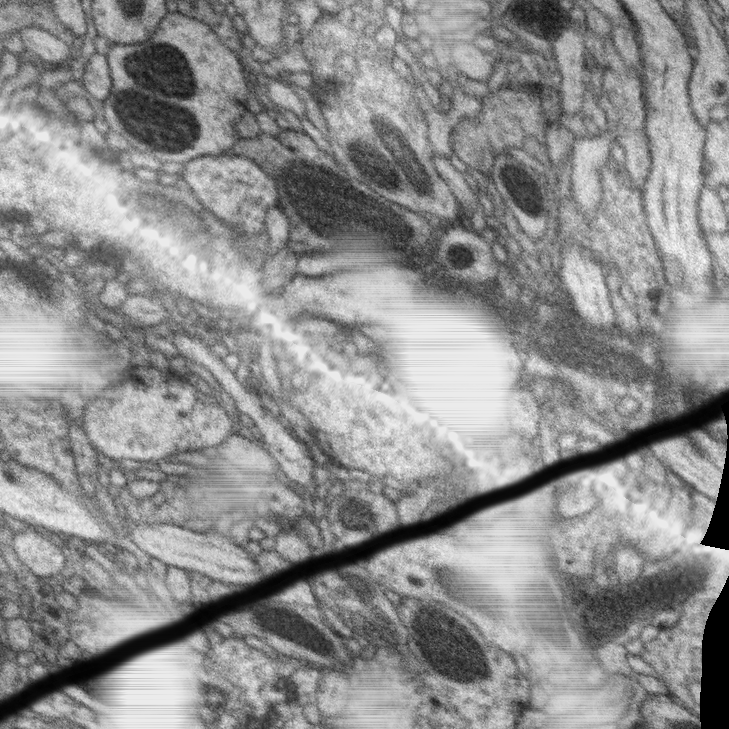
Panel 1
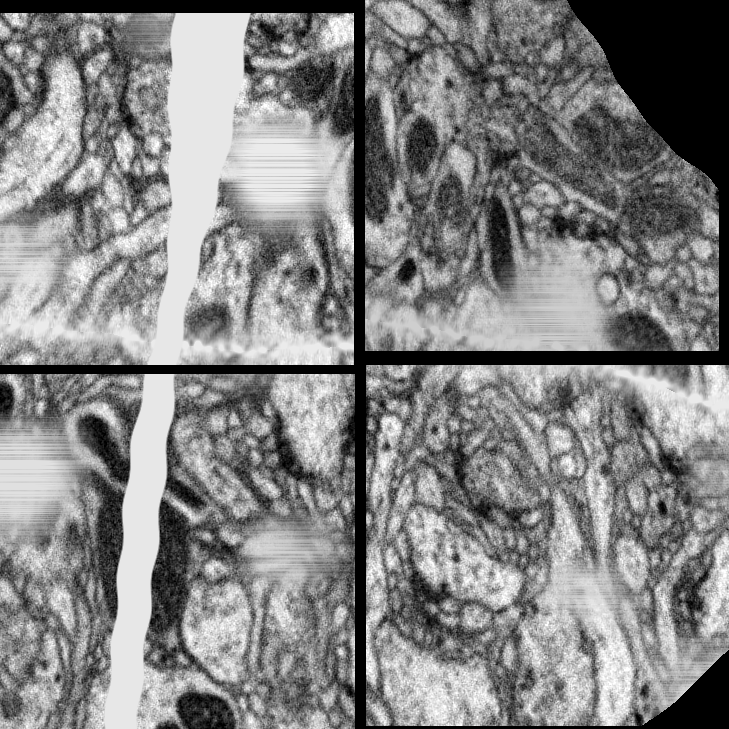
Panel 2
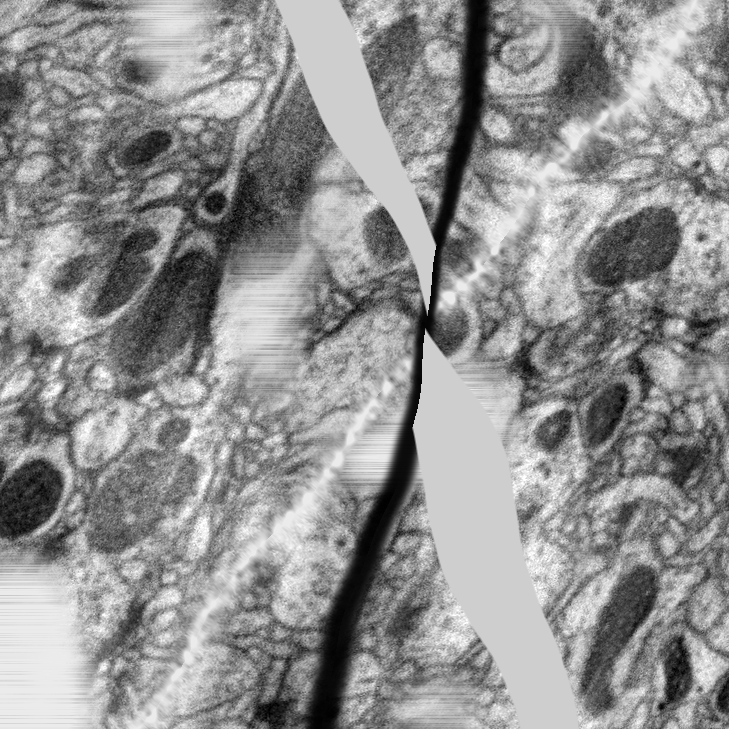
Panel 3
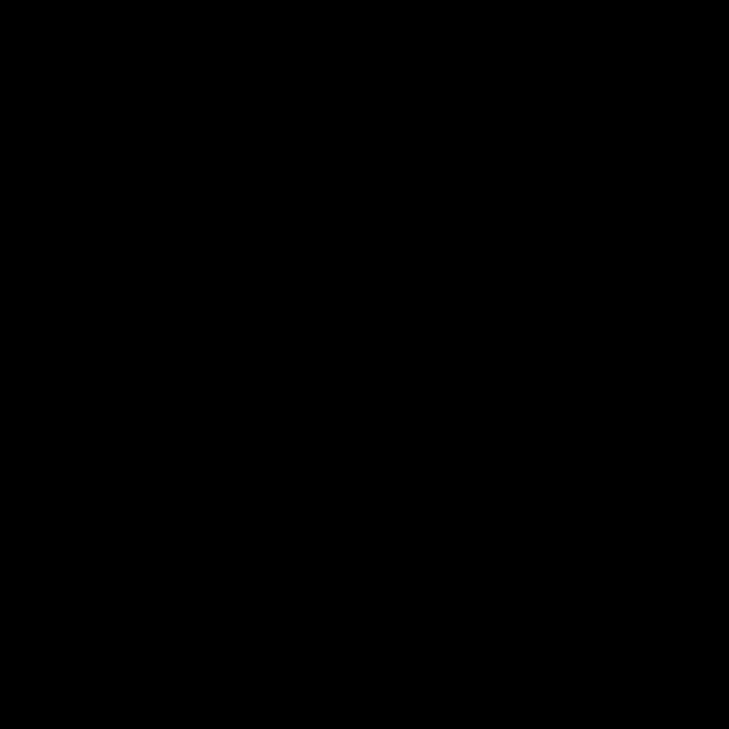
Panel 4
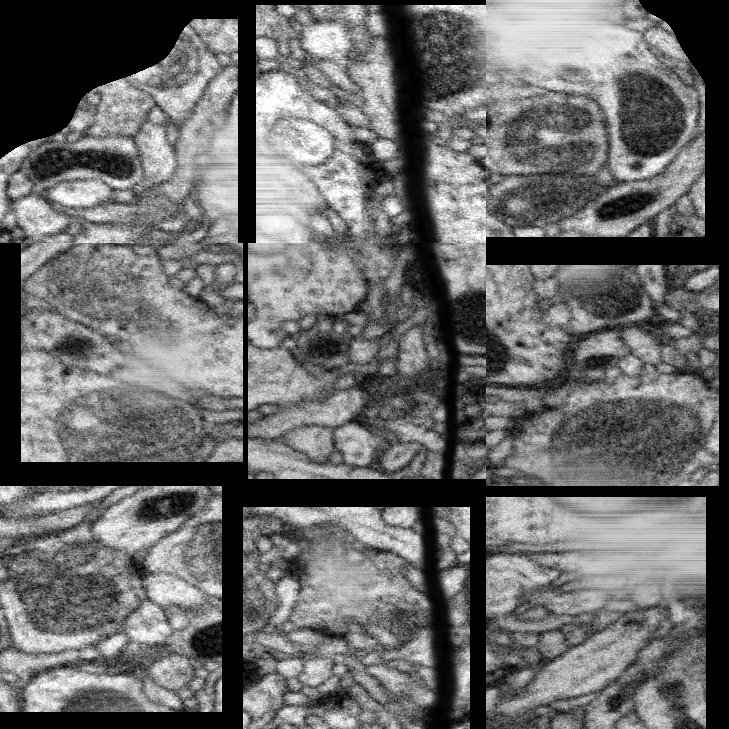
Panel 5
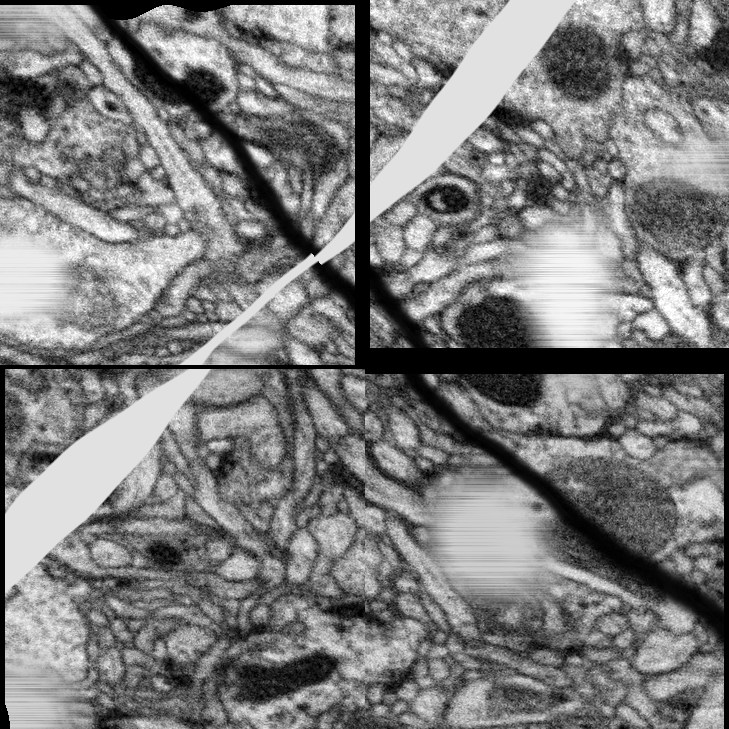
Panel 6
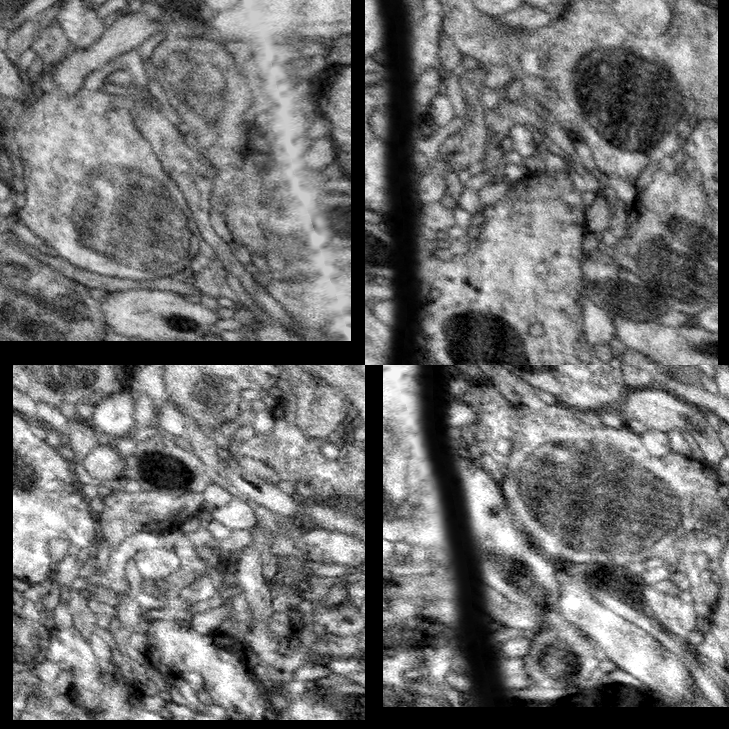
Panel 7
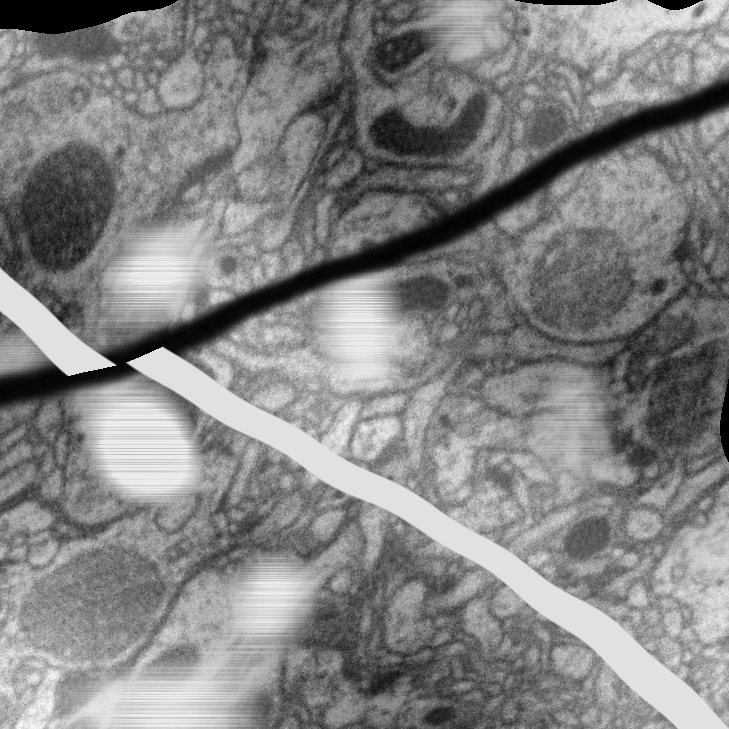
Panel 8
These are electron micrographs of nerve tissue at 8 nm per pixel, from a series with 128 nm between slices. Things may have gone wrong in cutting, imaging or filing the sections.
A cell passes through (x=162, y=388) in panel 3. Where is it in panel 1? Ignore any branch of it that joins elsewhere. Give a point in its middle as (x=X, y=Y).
(x=279, y=269)

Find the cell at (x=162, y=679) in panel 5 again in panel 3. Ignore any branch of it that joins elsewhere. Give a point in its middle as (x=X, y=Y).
(x=359, y=673)

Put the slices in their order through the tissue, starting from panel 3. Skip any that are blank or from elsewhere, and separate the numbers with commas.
3, 1, 2, 6, 8, 7, 5

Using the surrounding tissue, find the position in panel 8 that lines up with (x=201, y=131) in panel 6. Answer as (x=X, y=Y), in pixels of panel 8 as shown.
(x=446, y=199)

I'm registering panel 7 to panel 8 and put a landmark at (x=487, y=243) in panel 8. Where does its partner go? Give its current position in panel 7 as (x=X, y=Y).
(x=230, y=198)

